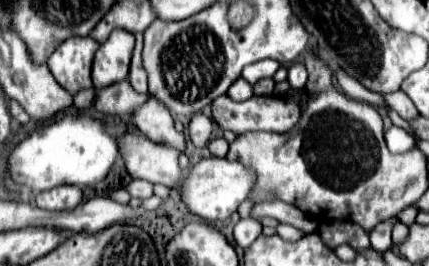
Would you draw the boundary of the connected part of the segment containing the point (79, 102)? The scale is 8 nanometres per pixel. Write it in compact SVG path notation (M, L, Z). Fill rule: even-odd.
M83 90L73 98L73 106L77 110L87 110L93 106L93 100L95 100L95 90Z

